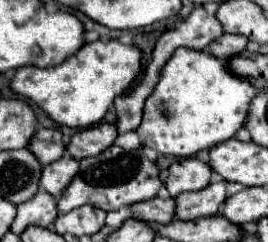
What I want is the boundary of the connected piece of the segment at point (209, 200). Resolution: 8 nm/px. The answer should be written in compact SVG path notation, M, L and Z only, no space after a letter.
M219 181L213 185L207 185L201 191L191 191L191 193L181 193L177 197L177 207L175 207L175 217L189 221L197 217L209 217L219 213L223 201L227 199L227 183Z

